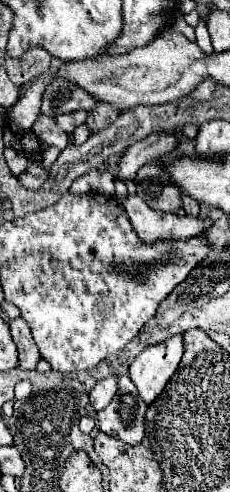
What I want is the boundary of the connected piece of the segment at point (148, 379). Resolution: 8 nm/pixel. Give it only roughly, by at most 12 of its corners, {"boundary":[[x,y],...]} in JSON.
{"boundary":[[182,335],[146,347],[130,379],[152,405],[182,357]]}

